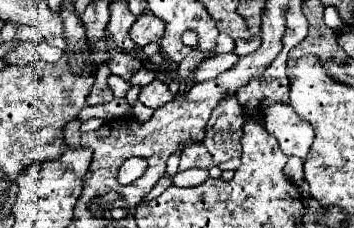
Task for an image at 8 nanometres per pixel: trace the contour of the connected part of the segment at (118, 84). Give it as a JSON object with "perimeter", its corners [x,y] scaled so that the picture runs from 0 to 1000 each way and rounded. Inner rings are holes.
{"perimeter":[[[308,329],[308,382],[314,382],[314,399],[319,399],[319,417],[325,425],[353,425],[359,417],[359,399],[370,390],[370,373],[353,355],[353,346],[342,346],[342,338],[319,338],[319,329]]]}

